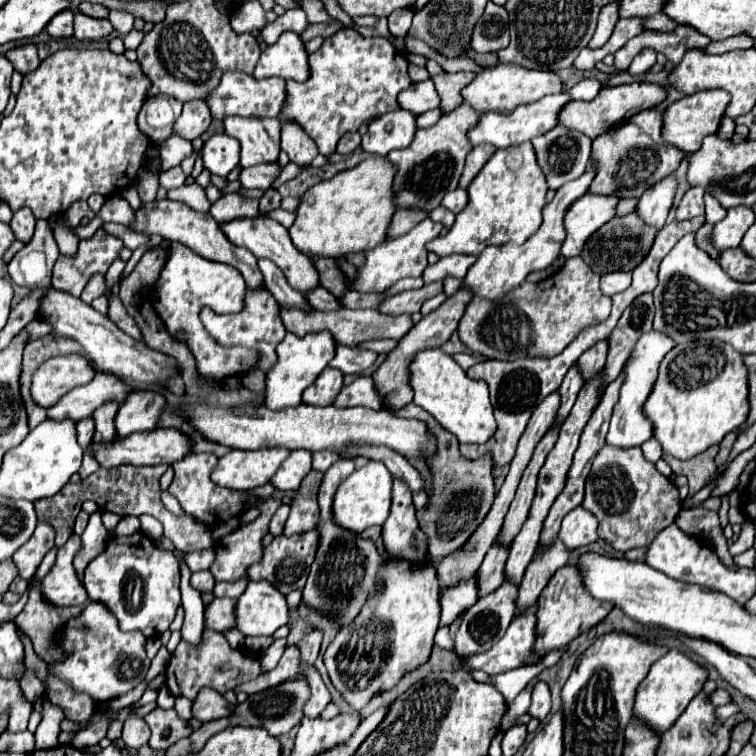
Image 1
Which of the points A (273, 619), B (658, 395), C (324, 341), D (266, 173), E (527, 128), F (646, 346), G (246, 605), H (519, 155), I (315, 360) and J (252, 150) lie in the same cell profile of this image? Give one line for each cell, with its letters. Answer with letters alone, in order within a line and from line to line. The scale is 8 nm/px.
A G
B
C I
D
E
F
H
J

